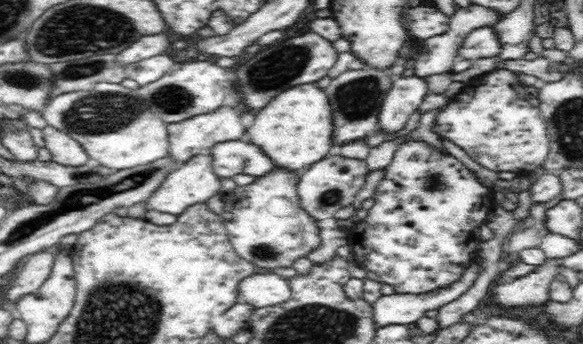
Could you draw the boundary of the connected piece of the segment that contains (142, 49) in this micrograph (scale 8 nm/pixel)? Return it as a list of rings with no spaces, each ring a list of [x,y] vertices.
[[[160,33],[155,36],[143,36],[139,38],[139,41],[131,44],[129,48],[117,52],[115,60],[121,65],[121,70],[123,70],[129,64],[155,55],[166,54],[170,49],[171,41],[166,33]]]

